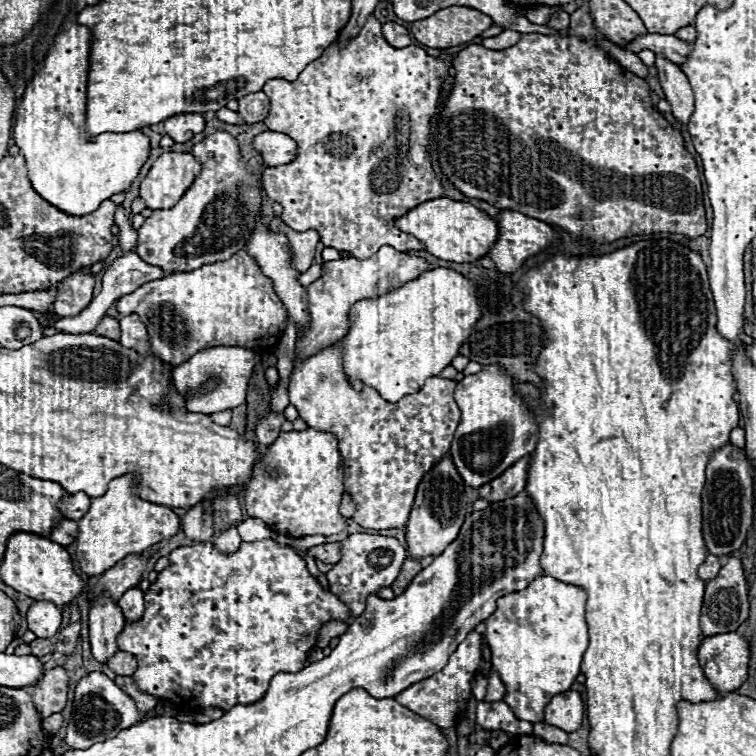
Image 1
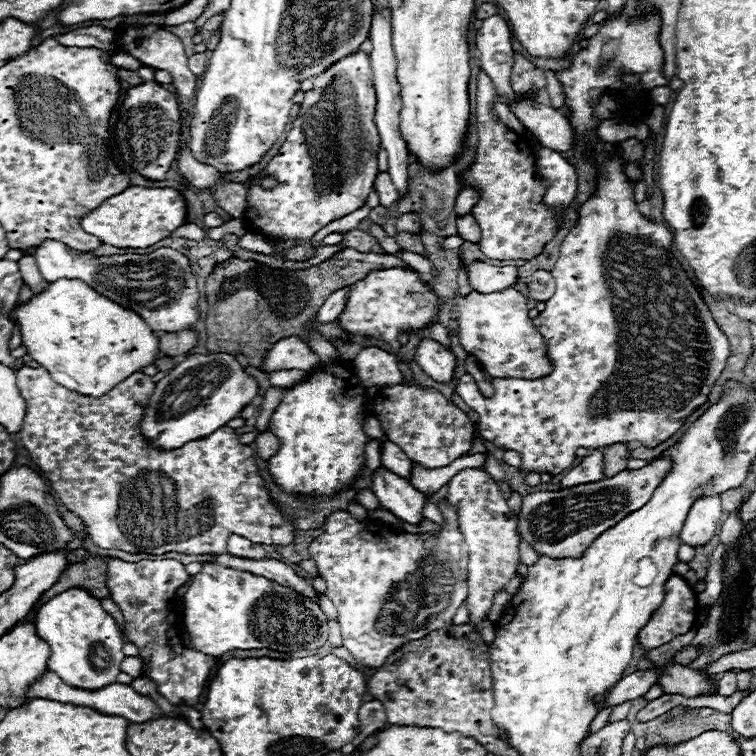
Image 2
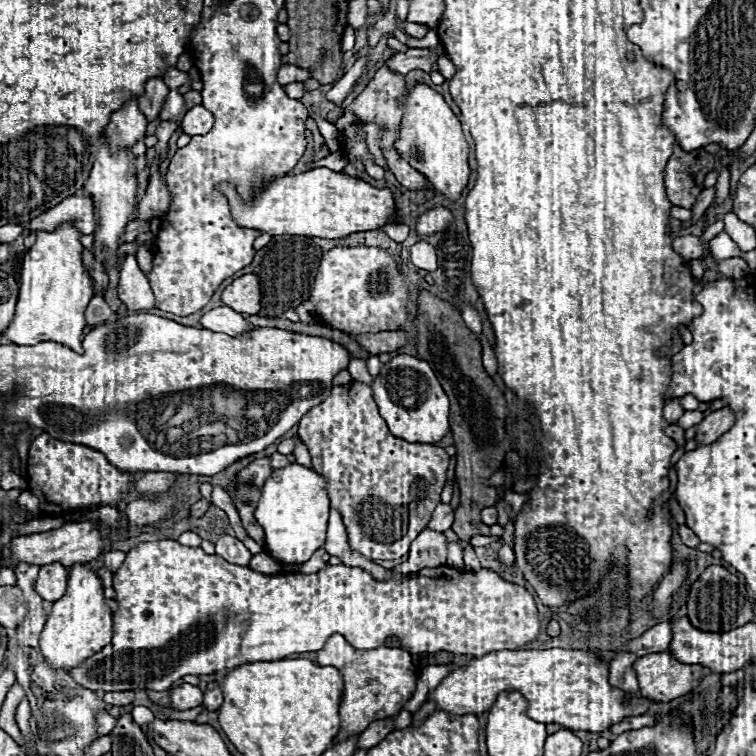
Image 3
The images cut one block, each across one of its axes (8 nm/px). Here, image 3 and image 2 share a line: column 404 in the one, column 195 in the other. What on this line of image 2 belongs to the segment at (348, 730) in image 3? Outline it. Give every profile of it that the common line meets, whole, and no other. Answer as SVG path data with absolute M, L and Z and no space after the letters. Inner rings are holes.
M114 558L108 562L108 590L112 594L112 600L118 604L118 608L124 614L126 630L124 636L128 642L134 642L138 646L138 656L144 660L144 676L150 676L158 684L158 692L176 706L194 706L204 696L208 676L214 664L214 656L188 650L178 642L176 622L178 622L178 604L176 604L176 590L188 582L190 574L186 572L184 564L178 560L166 558L166 560L142 560L138 564L124 562L120 558Z

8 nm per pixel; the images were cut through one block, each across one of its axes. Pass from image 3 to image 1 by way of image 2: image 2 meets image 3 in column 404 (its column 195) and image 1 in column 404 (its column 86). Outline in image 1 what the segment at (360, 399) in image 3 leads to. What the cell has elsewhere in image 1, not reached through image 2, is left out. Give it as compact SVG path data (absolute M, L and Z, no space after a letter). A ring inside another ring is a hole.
M340 344L328 346L320 350L316 356L294 366L288 394L290 404L296 406L300 418L314 430L330 432L338 438L340 456L344 460L344 488L356 502L356 512L352 520L362 528L372 530L388 530L388 528L406 528L408 514L414 502L416 488L422 476L450 450L450 442L454 430L460 422L460 410L454 402L456 382L440 376L432 376L426 380L424 388L414 394L406 394L396 404L386 402L374 388L364 388L356 392L344 378L342 372L342 354Z

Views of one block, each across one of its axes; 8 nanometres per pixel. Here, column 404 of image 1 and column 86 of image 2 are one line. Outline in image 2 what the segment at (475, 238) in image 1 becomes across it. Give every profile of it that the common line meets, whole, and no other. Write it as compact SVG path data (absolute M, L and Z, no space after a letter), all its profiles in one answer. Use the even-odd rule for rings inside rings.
M130 186L124 192L104 200L96 210L88 212L80 224L82 228L100 238L104 244L116 248L148 248L168 238L178 226L186 224L186 204L174 188L142 188Z

